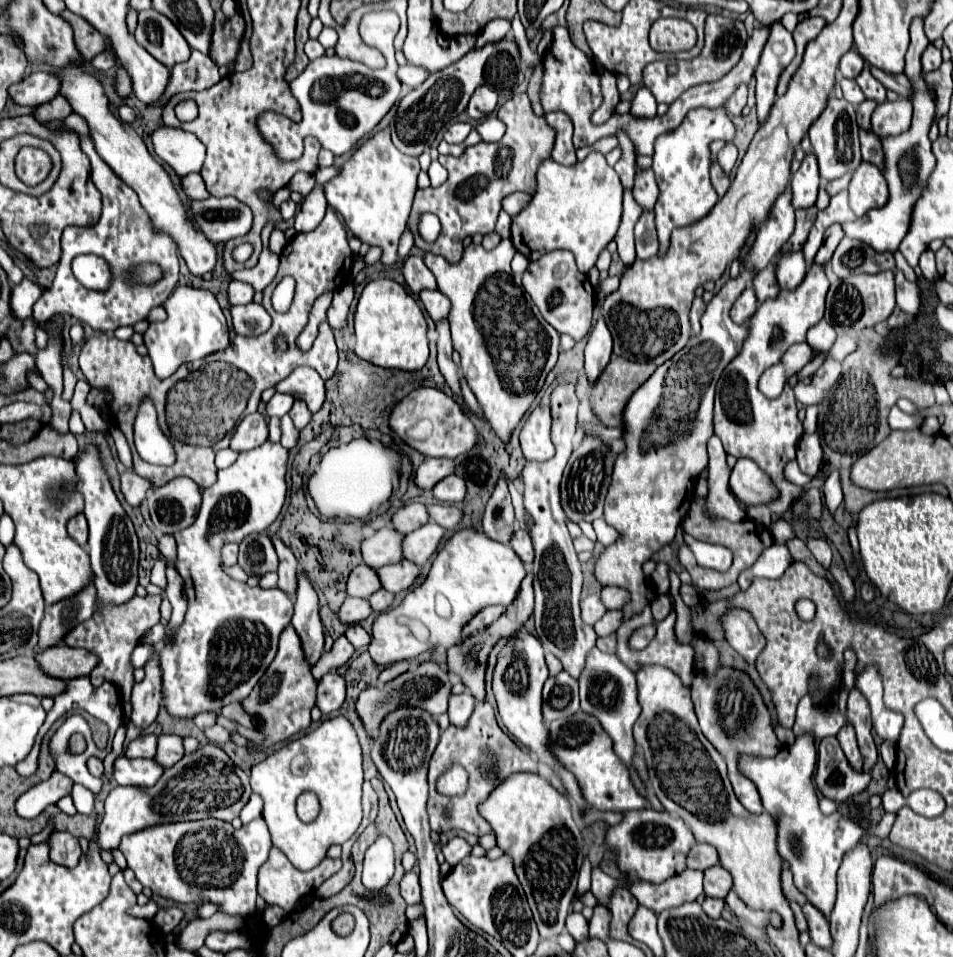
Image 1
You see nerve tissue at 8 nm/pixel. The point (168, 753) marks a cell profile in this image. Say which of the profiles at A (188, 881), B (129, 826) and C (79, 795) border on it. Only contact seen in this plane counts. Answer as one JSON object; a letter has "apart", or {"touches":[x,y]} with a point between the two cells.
{"A":"apart","B":{"touches":[175,761]},"C":"apart"}

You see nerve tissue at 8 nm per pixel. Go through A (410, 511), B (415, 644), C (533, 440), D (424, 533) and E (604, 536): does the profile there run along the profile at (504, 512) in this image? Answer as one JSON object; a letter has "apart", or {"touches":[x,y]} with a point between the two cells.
{"A":"apart","B":{"touches":[493,539]},"C":"apart","D":"apart","E":"apart"}

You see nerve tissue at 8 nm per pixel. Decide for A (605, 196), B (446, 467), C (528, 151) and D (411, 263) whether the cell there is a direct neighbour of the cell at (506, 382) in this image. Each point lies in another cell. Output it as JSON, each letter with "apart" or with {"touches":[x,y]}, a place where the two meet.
{"A":{"touches":[512,244]},"B":"apart","C":{"touches":[445,257]},"D":{"touches":[431,271]}}

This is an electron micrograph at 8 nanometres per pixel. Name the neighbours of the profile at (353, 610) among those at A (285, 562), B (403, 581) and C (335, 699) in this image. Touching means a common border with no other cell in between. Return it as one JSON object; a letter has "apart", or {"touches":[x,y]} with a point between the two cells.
{"A":"apart","B":"apart","C":"apart"}

